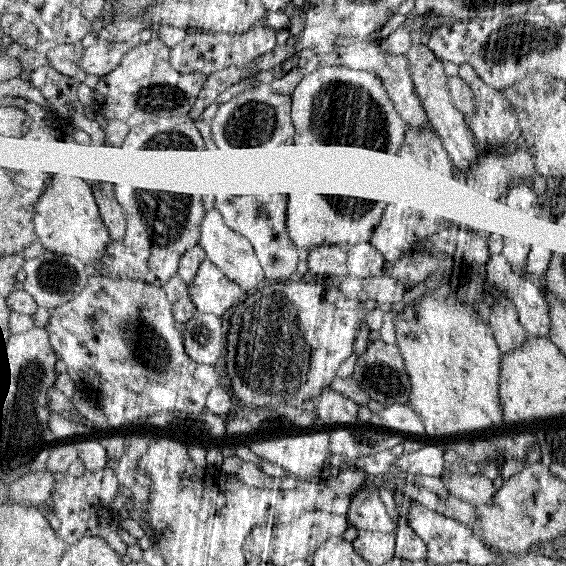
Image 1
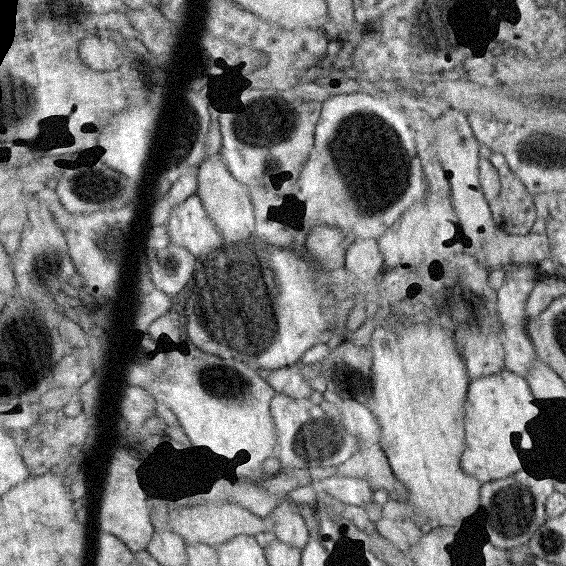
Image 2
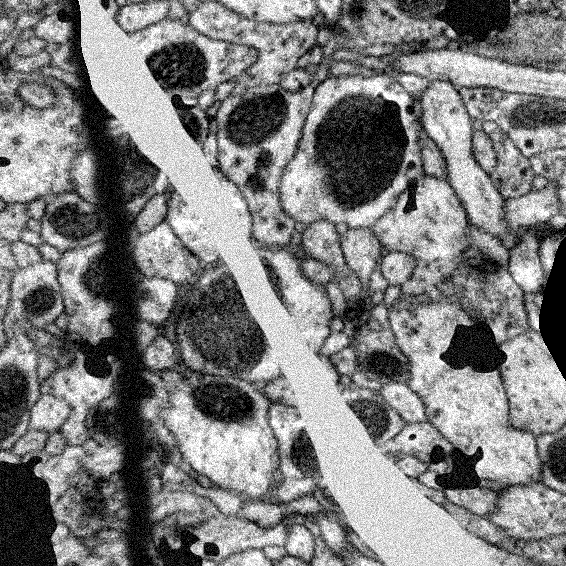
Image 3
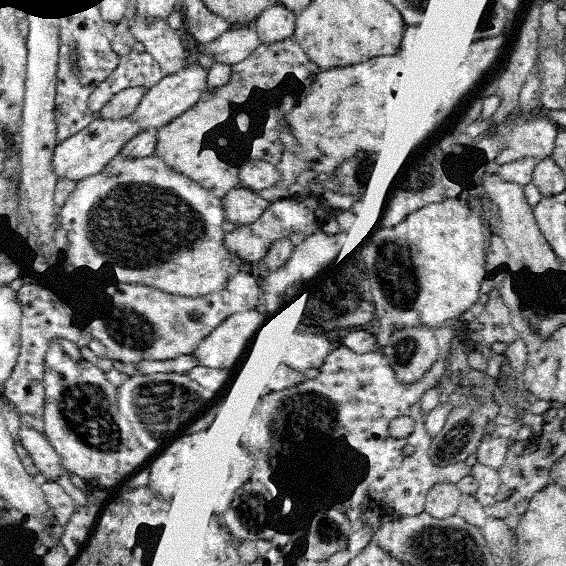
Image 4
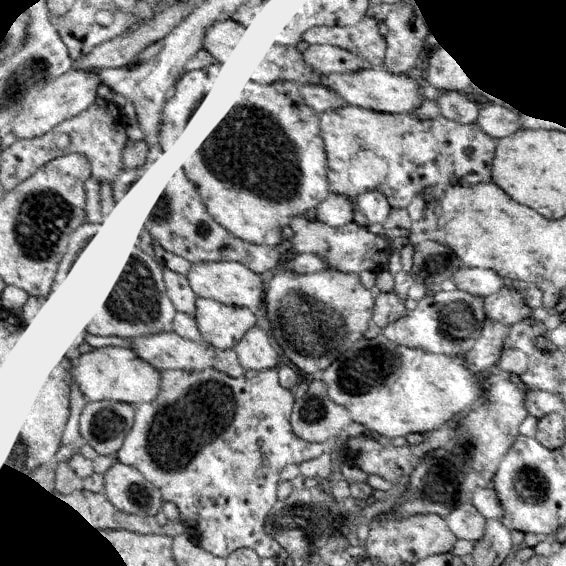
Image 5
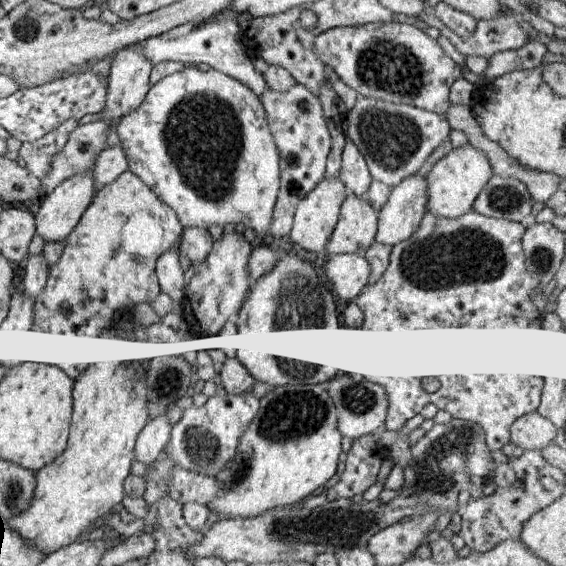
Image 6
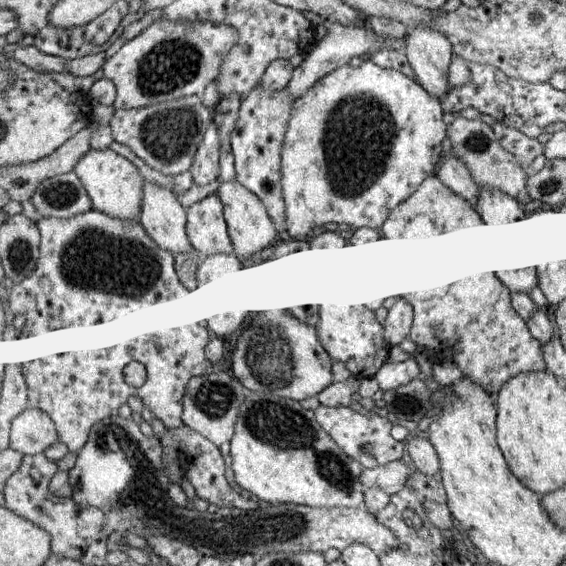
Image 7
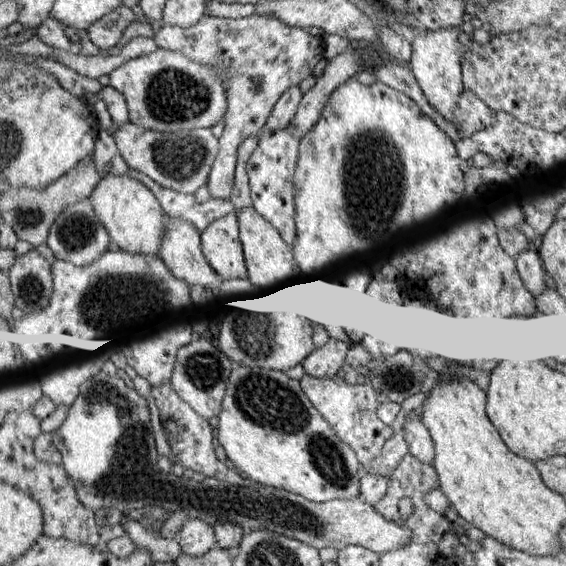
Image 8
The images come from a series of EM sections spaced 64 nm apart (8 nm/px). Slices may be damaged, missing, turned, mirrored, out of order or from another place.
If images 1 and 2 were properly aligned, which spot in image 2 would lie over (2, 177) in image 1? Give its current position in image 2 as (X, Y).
(86, 81)

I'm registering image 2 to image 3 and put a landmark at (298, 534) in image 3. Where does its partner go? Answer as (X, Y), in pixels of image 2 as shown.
(293, 523)

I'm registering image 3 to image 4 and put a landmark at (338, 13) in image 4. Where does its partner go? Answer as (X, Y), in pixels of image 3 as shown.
(553, 375)

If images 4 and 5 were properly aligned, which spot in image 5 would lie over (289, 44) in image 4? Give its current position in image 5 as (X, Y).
(488, 141)

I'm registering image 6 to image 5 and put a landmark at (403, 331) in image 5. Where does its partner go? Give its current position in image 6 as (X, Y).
(243, 413)

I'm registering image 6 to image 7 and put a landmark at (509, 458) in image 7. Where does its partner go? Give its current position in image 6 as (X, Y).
(62, 440)

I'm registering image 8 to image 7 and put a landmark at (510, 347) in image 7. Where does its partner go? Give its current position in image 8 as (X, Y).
(497, 284)

